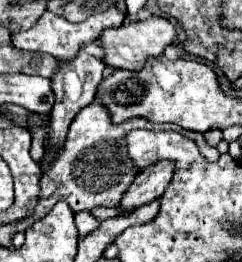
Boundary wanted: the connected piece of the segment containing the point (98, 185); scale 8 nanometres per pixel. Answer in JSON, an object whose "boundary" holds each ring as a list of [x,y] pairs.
{"boundary":[[[92,102],[72,120],[64,146],[52,150],[52,146],[48,146],[46,134],[44,158],[40,160],[40,166],[44,168],[40,180],[42,198],[36,214],[44,218],[60,200],[64,200],[72,212],[90,210],[92,206],[118,206],[124,190],[128,190],[132,178],[138,174],[138,170],[132,166],[132,160],[128,158],[128,150],[124,150],[124,134],[128,134],[128,130],[132,130],[132,122],[126,120],[122,124],[112,124],[106,108],[98,102]]]}

